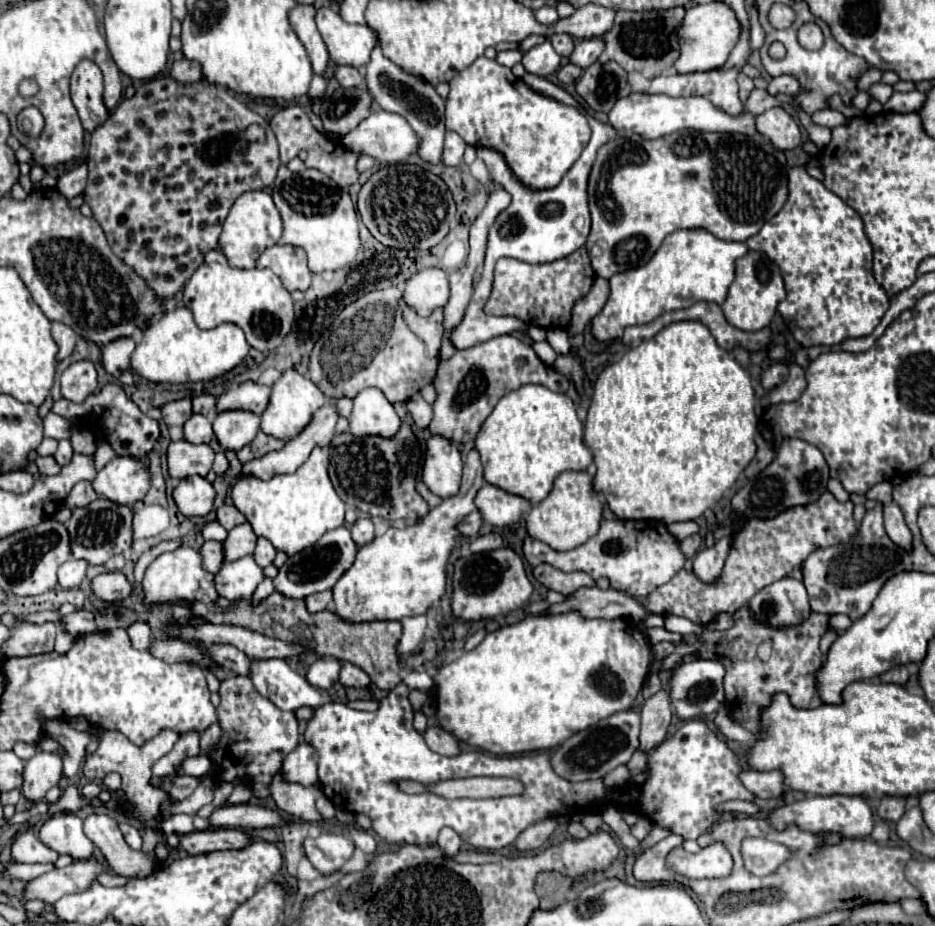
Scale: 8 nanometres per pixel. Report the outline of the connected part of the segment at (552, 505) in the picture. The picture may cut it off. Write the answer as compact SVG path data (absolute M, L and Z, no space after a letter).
M563 472L549 496L535 504L527 514L527 532L531 538L549 544L553 550L573 550L597 534L603 516L603 500L593 490L593 476L587 472Z

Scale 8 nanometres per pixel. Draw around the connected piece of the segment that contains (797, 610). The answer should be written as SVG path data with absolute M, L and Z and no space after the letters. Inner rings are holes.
M781 578L765 586L749 600L749 608L757 620L771 626L797 624L811 614L807 590L795 578Z

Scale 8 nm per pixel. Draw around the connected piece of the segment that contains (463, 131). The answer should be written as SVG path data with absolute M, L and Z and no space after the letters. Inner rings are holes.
M479 56L473 64L461 70L451 82L451 90L447 96L447 110L445 110L445 126L447 130L457 132L467 144L475 148L491 148L503 154L507 166L515 174L515 178L531 190L547 190L555 188L561 178L569 172L569 168L577 162L585 146L591 138L591 126L575 106L567 106L553 98L547 98L535 90L531 90L521 78L513 76L511 68L497 64L497 60L489 60Z

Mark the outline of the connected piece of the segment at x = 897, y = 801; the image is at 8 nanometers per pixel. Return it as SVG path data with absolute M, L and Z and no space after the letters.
M885 796L881 798L879 802L879 808L877 808L877 814L885 820L891 820L891 822L897 822L903 812L905 812L905 804L907 800L905 798L897 798L897 796Z

